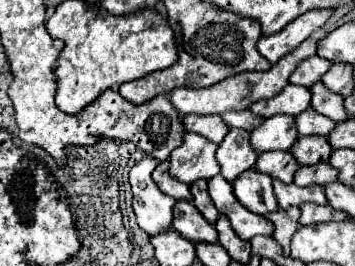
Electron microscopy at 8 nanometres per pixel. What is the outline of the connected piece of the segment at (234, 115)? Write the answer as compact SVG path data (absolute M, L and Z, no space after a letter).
M249 108L237 110L237 112L225 112L223 114L223 120L225 120L225 124L229 128L243 128L247 132L255 130L263 122L263 118L257 118Z

